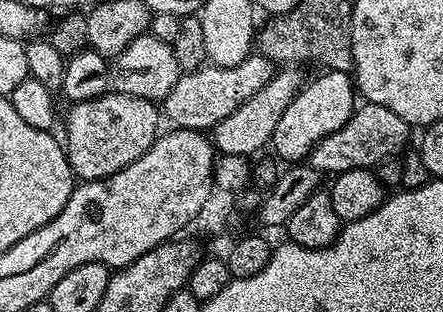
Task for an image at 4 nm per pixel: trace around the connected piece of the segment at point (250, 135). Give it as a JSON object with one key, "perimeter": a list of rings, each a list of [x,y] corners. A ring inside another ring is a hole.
{"perimeter":[[[298,68],[279,69],[268,80],[268,84],[264,84],[264,88],[260,88],[260,92],[256,92],[256,96],[252,96],[252,100],[246,100],[244,104],[240,104],[240,108],[236,108],[236,112],[232,112],[232,116],[224,116],[224,120],[220,120],[212,131],[215,151],[219,155],[257,155],[259,153],[257,150],[265,142],[267,145],[271,141],[272,131],[276,128],[276,124],[280,124],[280,116],[284,116],[284,108],[288,108],[288,104],[292,104],[292,100],[302,89],[304,85],[302,73],[303,71]]]}

